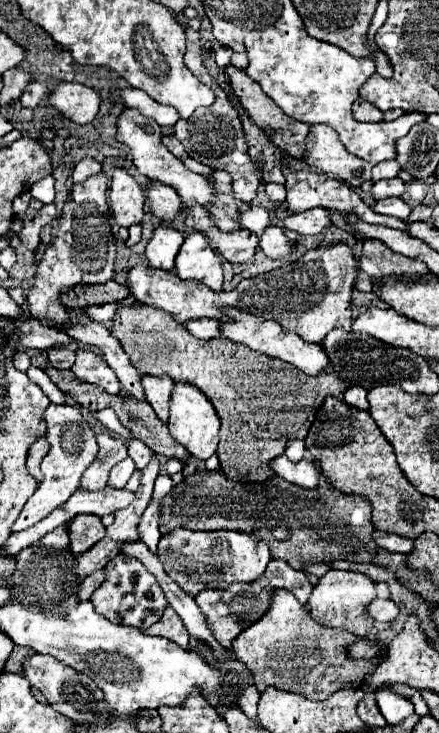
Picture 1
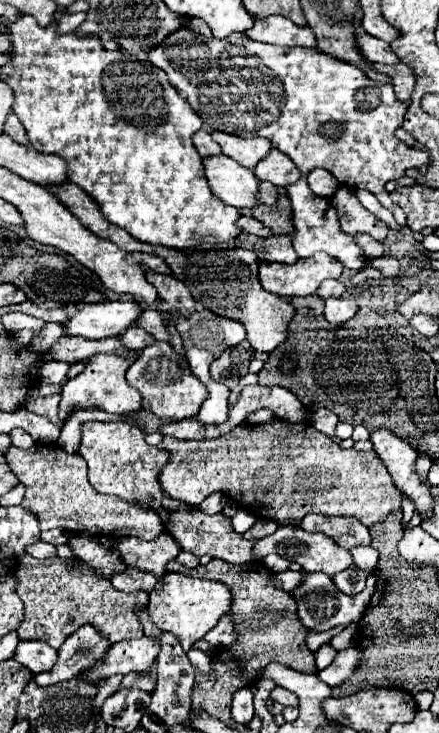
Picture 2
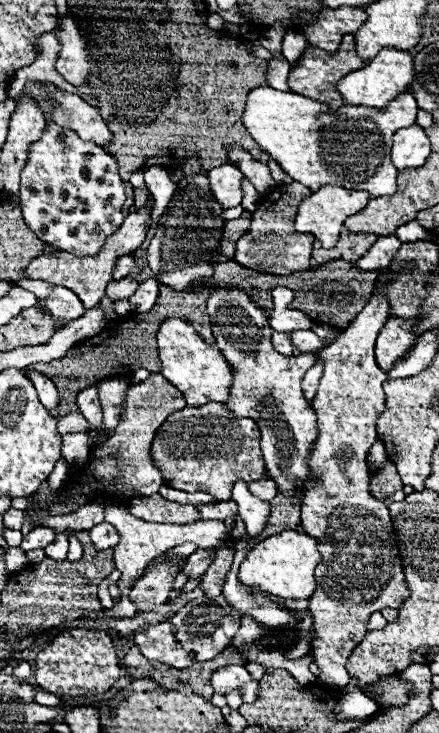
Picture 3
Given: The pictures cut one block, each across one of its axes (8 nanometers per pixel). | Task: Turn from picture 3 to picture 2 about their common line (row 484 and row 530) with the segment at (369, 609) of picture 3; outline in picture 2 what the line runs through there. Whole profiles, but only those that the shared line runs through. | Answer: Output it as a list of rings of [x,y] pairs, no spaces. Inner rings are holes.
[[[308,514],[302,520],[300,528],[308,530],[308,532],[324,532],[336,544],[340,544],[342,548],[348,548],[348,550],[354,548],[354,546],[368,546],[370,544],[368,528],[356,518]]]

